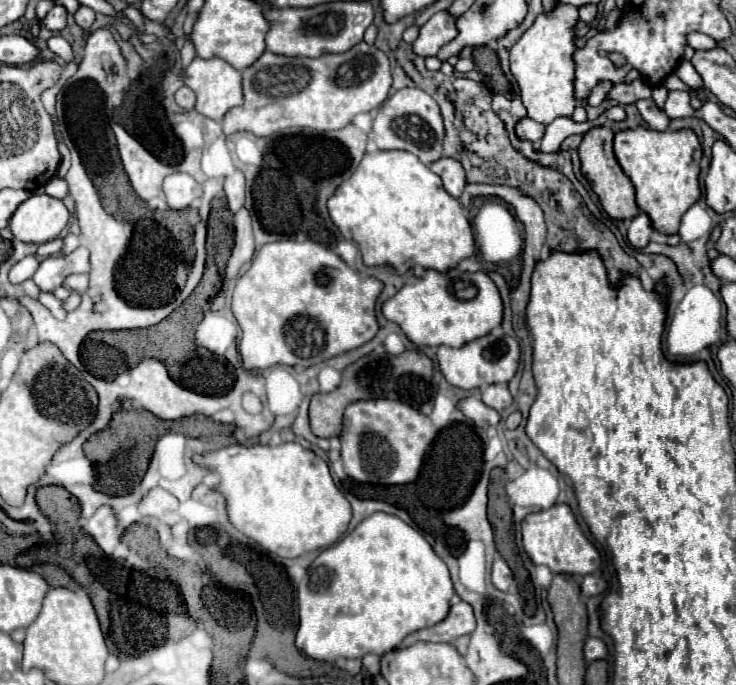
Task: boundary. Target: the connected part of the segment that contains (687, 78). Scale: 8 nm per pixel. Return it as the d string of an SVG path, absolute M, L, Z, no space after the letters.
M682 60L674 72L676 72L678 78L680 78L684 84L688 84L690 88L702 88L702 78L698 76L698 72L694 70L694 66L692 66L688 60Z

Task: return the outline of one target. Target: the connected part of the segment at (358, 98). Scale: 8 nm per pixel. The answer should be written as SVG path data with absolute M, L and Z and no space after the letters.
M360 42L344 54L322 54L320 58L282 58L264 52L258 62L242 70L244 104L228 110L222 118L226 136L234 132L252 132L270 136L278 130L298 126L318 132L340 130L356 114L378 108L390 92L390 60L376 46Z

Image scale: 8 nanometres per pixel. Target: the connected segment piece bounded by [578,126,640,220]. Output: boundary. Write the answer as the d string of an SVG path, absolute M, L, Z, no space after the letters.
M608 126L592 128L584 134L584 140L578 148L580 160L582 160L582 172L586 174L586 178L590 178L592 190L598 194L598 198L600 198L600 202L602 202L602 206L610 218L632 220L634 214L640 214L640 208L636 204L636 190L634 190L634 184L630 182L630 178L620 168L616 156L614 156L612 140L614 140L614 130Z

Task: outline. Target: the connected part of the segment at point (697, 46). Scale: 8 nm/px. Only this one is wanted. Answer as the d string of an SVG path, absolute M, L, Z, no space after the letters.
M700 32L688 34L686 40L688 40L690 48L694 48L694 50L706 50L706 48L714 48L716 46L716 42L712 38L708 38L706 34L700 34Z

